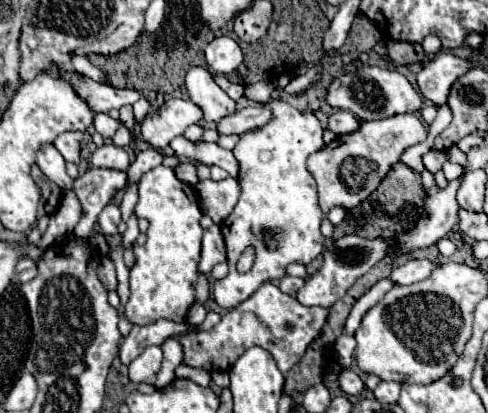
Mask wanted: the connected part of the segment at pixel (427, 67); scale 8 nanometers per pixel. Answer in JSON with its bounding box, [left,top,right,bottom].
[417,52,471,106]

